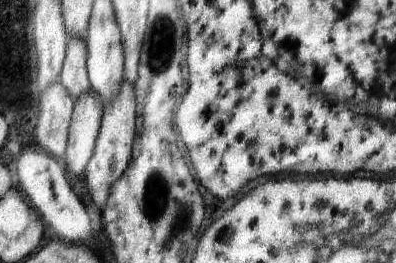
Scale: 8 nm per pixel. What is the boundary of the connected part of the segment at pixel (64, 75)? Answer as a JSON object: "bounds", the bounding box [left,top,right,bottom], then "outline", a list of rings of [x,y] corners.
{"bounds":[58,36,90,101],"outline":[[[70,36],[58,79],[69,91],[74,101],[79,98],[80,94],[90,90],[86,62],[87,47],[85,40],[78,36]]]}

